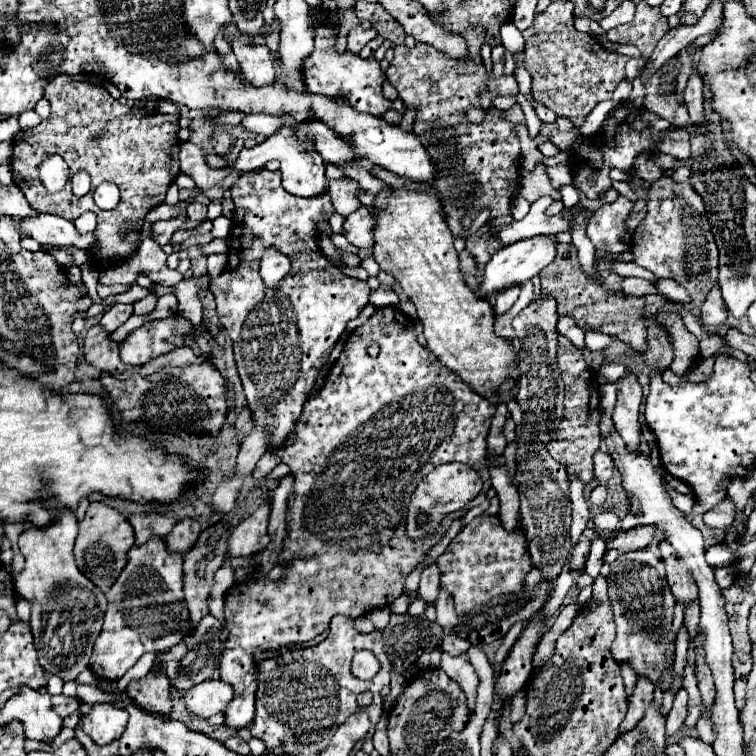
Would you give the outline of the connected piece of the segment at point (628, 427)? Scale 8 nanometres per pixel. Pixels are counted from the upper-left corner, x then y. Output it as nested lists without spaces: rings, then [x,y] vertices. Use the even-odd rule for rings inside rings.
[[[627,370],[619,380],[617,380],[617,404],[613,410],[613,422],[615,428],[619,430],[621,438],[627,442],[631,450],[639,448],[639,408],[643,400],[643,390],[637,380],[637,376]]]

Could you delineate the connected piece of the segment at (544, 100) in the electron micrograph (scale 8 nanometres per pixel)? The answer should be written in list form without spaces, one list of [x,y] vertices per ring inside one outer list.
[[[551,2],[543,14],[537,14],[531,26],[537,36],[525,44],[525,68],[533,78],[533,96],[557,116],[569,118],[577,128],[583,126],[589,112],[603,100],[611,100],[615,86],[625,78],[627,56],[609,52],[593,34],[583,34],[573,26],[573,4]]]

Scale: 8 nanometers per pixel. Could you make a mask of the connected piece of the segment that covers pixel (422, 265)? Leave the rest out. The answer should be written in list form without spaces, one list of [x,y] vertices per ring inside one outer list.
[[[387,188],[379,192],[371,210],[377,212],[375,228],[373,228],[373,256],[377,264],[389,272],[403,292],[413,300],[417,306],[419,320],[423,324],[423,334],[427,338],[429,350],[439,356],[439,362],[459,374],[479,396],[491,398],[497,394],[497,388],[509,380],[509,374],[515,370],[515,354],[513,346],[505,340],[495,336],[493,322],[495,314],[485,298],[479,298],[463,280],[459,270],[459,258],[453,248],[453,236],[447,228],[447,222],[441,214],[441,204],[435,196],[427,194],[425,190],[409,190],[409,188]]]

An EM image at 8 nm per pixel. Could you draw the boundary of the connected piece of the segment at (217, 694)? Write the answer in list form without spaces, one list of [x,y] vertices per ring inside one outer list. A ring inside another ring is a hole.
[[[205,680],[203,684],[187,690],[183,694],[183,702],[189,714],[199,718],[211,718],[213,714],[223,712],[223,708],[231,702],[231,686],[221,680]]]

